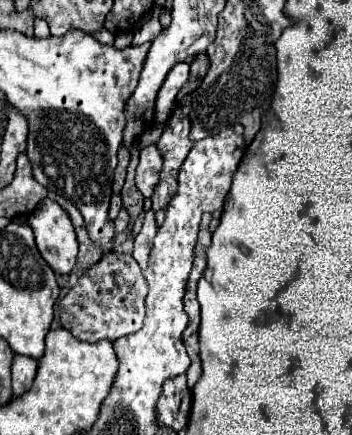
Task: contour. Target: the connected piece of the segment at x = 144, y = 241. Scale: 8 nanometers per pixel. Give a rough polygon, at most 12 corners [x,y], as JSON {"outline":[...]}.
{"outline":[[145,213],[135,237],[133,259],[147,269],[147,257],[157,233],[155,213]]}

